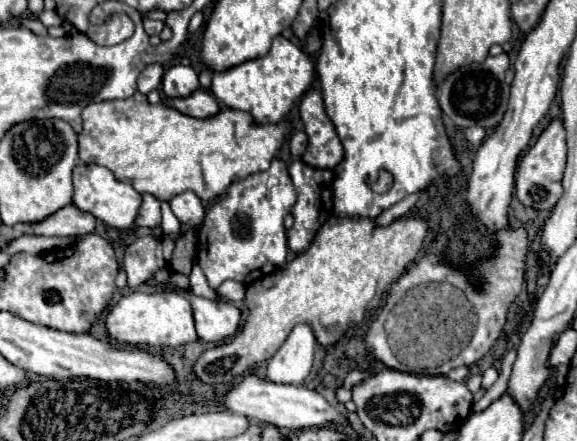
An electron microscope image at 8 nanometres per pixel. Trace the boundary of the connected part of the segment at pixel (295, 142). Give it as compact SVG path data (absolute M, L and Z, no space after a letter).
M299 130L299 132L293 132L291 134L291 140L289 140L289 148L291 148L291 154L295 156L295 158L301 158L303 154L305 154L305 148L307 148L307 134L303 132L303 130Z

